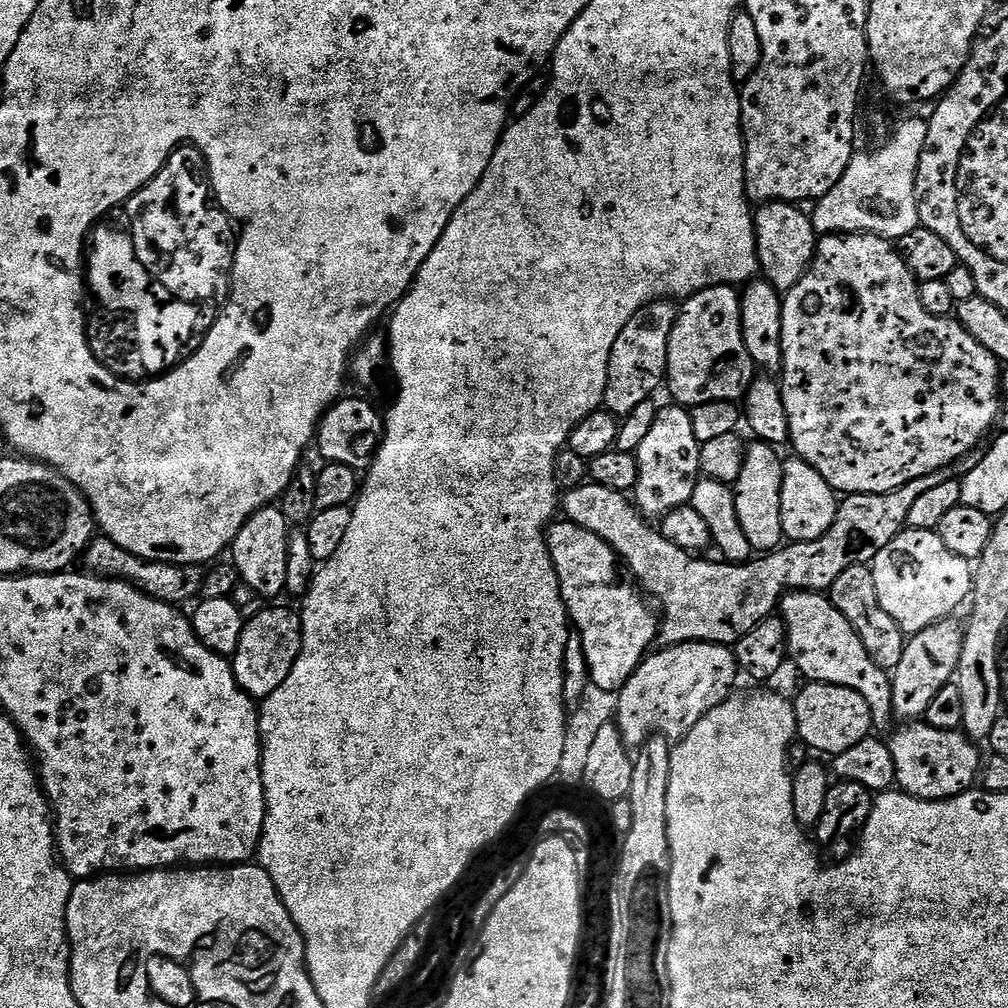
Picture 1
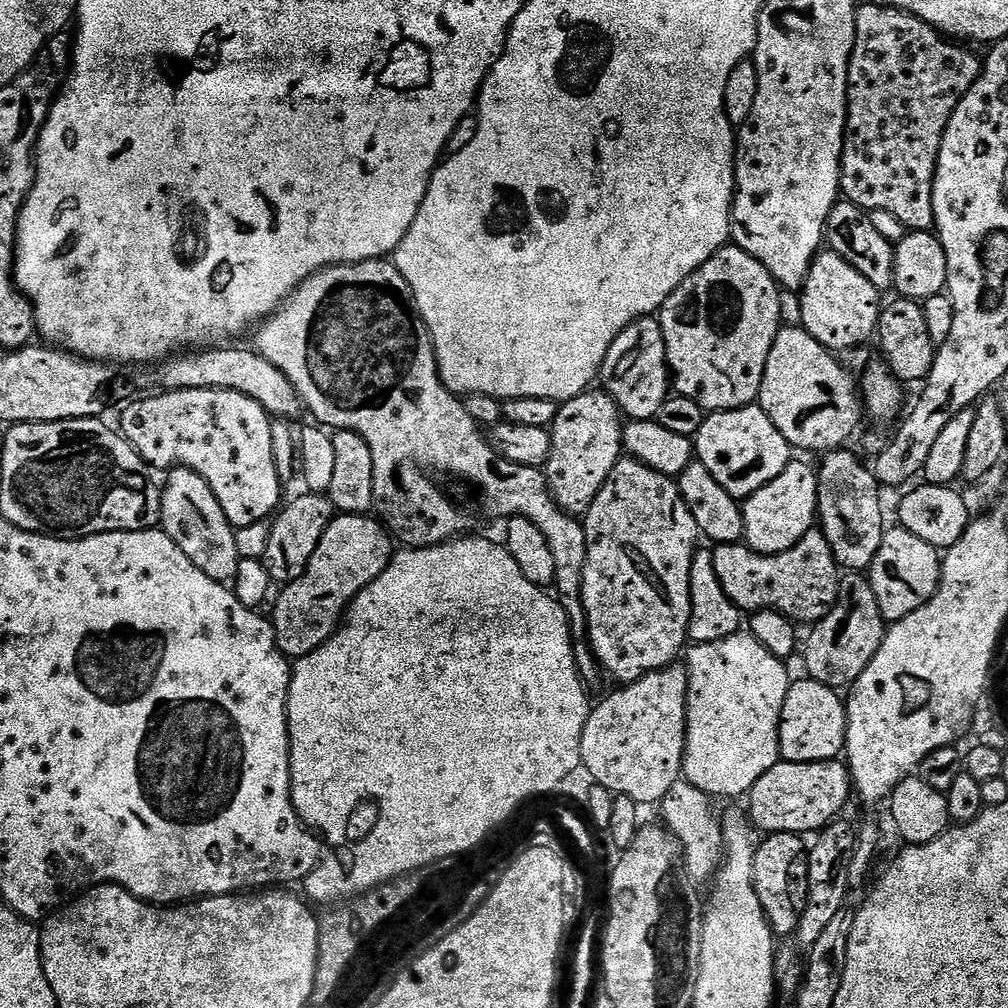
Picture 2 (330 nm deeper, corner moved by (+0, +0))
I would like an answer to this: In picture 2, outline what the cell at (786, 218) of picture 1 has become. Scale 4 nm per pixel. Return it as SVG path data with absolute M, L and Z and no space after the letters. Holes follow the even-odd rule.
M831 250L817 252L808 271L804 287L800 289L802 302L802 327L824 348L833 354L841 354L847 348L856 348L877 335L882 307L881 289L870 282Z

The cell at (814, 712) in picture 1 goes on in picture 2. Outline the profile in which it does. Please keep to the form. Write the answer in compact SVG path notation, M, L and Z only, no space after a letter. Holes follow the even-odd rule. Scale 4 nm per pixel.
M801 678L786 694L780 715L780 759L795 764L835 760L844 752L848 709L841 693L822 682Z

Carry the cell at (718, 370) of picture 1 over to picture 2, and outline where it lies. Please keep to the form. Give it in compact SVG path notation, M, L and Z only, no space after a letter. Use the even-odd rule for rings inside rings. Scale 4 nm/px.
M735 246L720 248L710 262L698 266L698 270L694 270L694 274L666 298L658 313L675 391L698 402L708 414L749 407L760 395L766 358L770 358L770 346L774 346L774 338L782 327L781 291L770 270L766 270L758 258Z

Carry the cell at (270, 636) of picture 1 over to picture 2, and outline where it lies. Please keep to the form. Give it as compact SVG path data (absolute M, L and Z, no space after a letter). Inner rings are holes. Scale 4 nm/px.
M340 514L333 519L304 573L294 583L279 589L280 597L270 613L276 645L285 656L299 658L310 654L332 637L353 598L370 586L392 561L392 544L394 540L388 529L371 515Z

